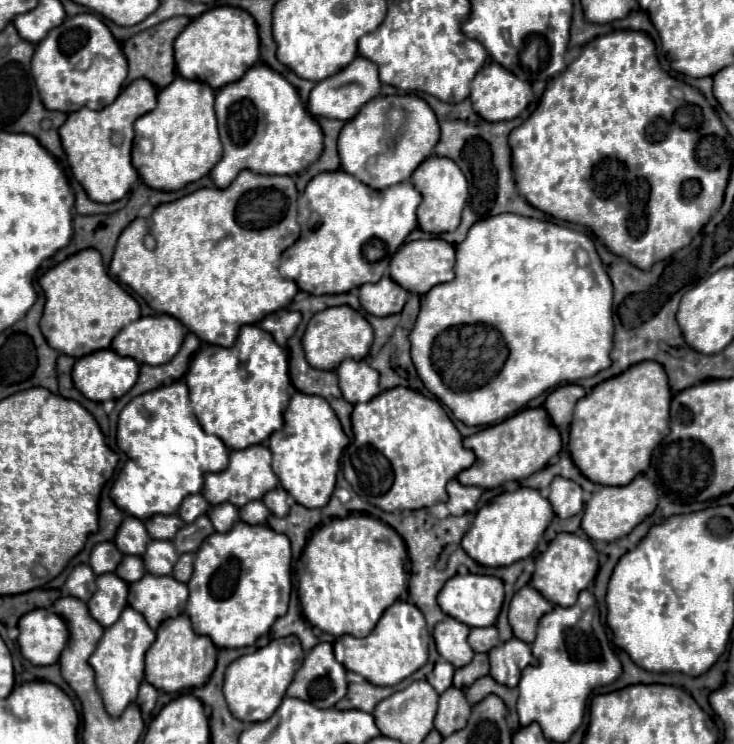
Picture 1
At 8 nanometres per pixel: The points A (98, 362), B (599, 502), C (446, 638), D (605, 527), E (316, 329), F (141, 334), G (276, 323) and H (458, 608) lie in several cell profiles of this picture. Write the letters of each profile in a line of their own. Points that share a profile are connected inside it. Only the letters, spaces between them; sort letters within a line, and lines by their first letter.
A
B D
C
E
F
G
H

